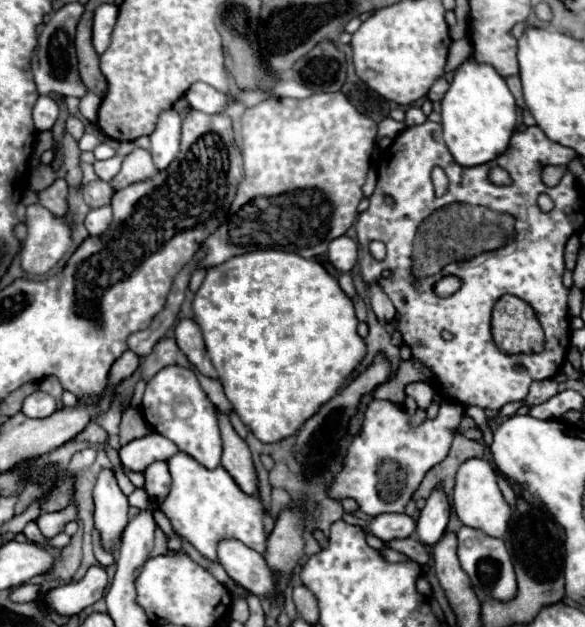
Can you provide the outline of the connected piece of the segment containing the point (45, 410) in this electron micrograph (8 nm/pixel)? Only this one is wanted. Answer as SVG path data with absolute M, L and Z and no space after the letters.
M37 390L23 400L21 412L29 418L47 418L55 412L55 400L47 392Z

